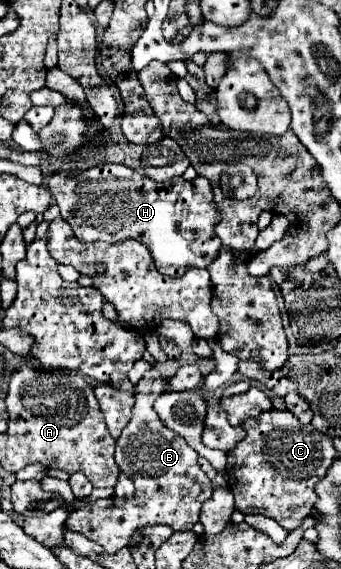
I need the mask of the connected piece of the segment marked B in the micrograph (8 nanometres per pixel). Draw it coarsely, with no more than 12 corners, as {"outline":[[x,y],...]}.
{"outline":[[163,377],[133,385],[115,461],[135,497],[65,521],[109,553],[143,525],[199,521],[211,479],[153,409]]}

